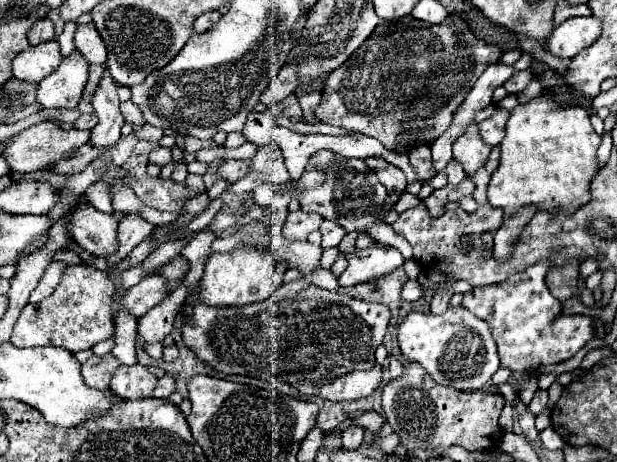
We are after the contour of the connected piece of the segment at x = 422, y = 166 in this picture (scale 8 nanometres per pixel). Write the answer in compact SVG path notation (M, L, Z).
M429 146L413 148L409 162L411 162L411 168L415 170L415 174L419 176L419 180L429 182L433 178L433 164L431 164L431 148Z

